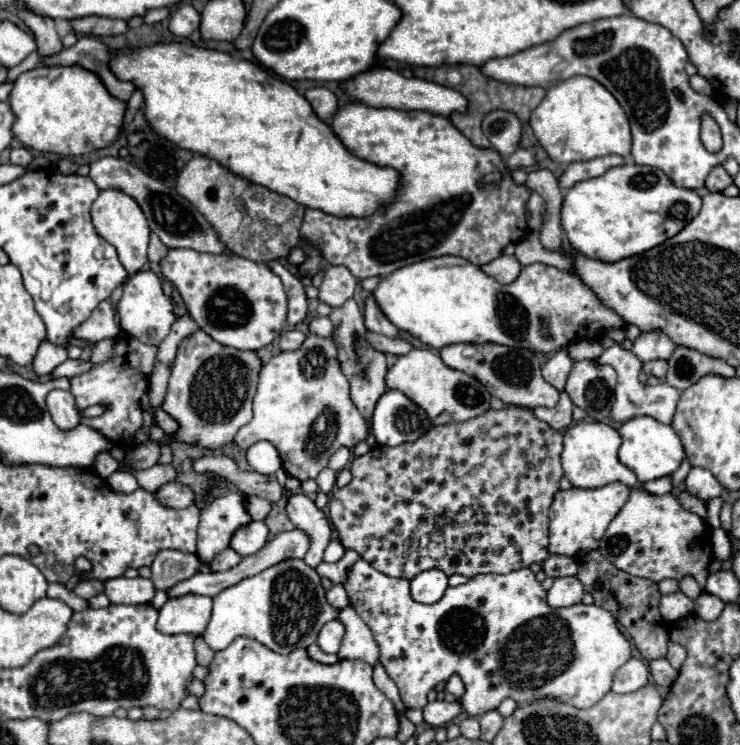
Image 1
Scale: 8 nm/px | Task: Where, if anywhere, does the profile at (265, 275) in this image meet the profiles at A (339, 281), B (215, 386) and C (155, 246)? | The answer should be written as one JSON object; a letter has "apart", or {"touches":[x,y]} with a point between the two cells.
{"A":"apart","B":{"touches":[222,344]},"C":{"touches":[163,257]}}

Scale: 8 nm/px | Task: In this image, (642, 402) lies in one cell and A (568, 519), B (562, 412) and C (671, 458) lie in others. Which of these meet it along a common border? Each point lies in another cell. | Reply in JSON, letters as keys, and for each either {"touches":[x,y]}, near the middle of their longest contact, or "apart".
{"A":"apart","B":"apart","C":{"touches":[647,415]}}

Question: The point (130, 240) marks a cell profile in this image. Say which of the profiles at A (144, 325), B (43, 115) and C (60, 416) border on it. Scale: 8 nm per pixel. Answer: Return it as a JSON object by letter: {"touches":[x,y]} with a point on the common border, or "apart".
{"A":{"touches":[137,271]},"B":"apart","C":"apart"}

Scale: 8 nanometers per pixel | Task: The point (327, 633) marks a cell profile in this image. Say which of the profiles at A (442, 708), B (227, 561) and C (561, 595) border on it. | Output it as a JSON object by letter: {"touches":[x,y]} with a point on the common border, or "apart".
{"A":"apart","B":"apart","C":"apart"}

